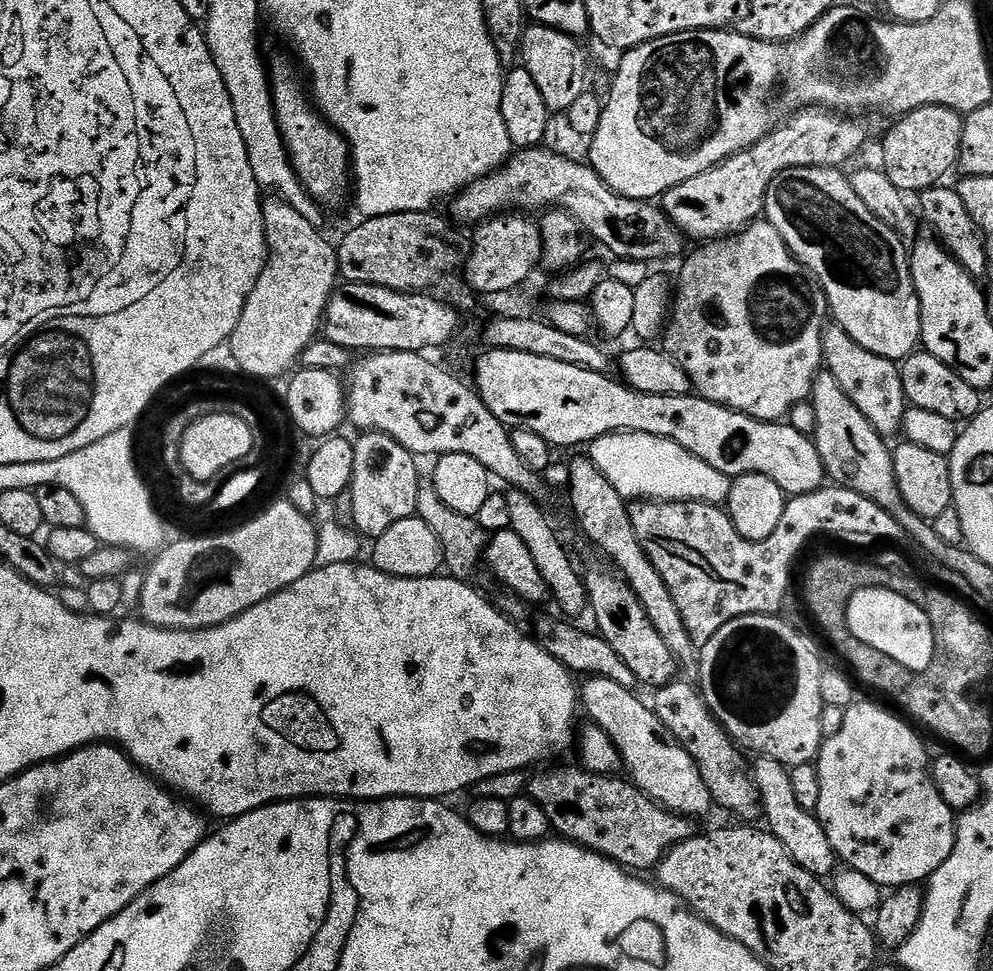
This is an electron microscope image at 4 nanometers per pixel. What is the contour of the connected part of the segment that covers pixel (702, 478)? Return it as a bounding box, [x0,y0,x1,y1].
[590,432,732,505]

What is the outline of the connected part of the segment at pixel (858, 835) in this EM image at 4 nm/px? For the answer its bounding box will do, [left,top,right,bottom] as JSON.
[814,703,957,890]

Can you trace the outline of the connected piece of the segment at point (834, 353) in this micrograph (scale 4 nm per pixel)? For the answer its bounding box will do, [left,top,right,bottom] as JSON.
[822,322,909,438]

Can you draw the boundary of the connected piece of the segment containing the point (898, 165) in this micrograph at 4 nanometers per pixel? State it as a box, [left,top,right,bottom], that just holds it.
[882,106,964,194]

